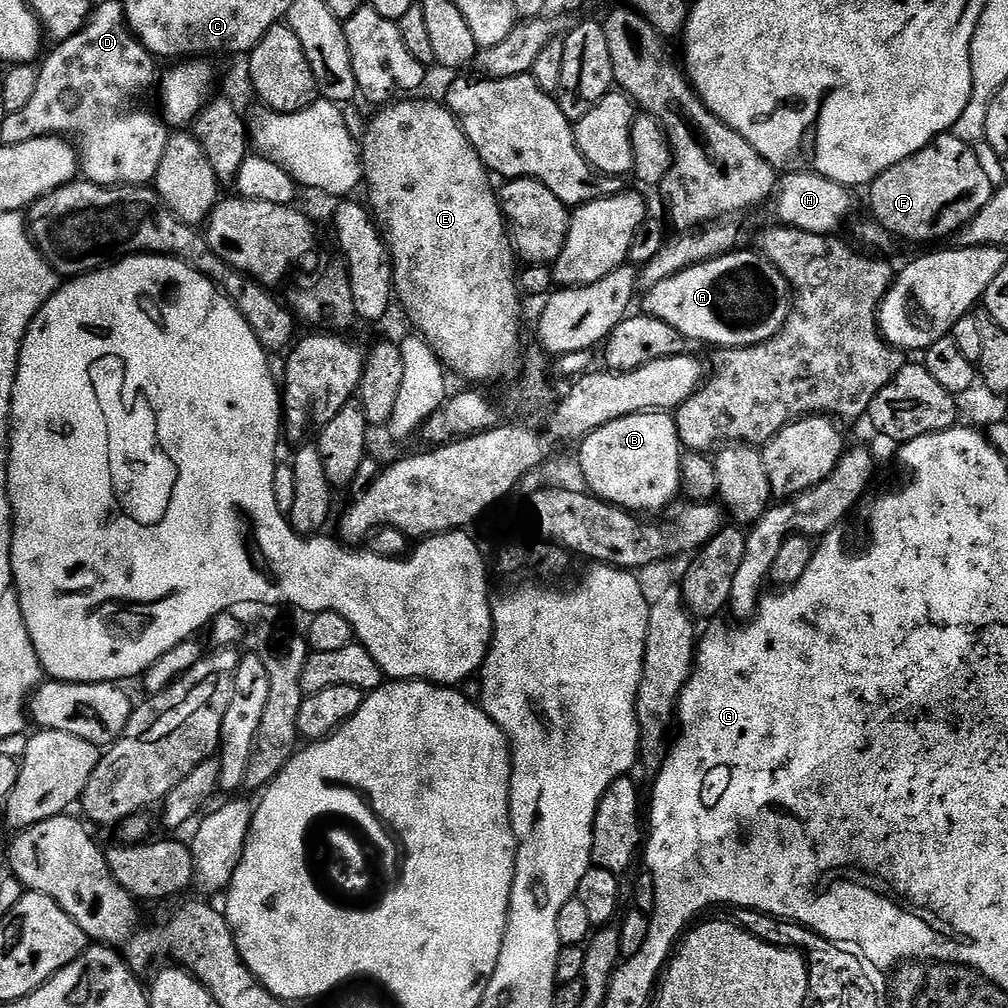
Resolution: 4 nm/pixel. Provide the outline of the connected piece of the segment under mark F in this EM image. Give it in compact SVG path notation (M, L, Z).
M955 134L937 136L925 148L918 150L918 154L886 169L867 189L868 204L872 207L871 219L889 237L896 239L897 236L898 239L909 240L912 244L928 244L931 240L955 237L990 202L993 191L994 182L986 178L982 165L978 163L975 147L962 142Z

